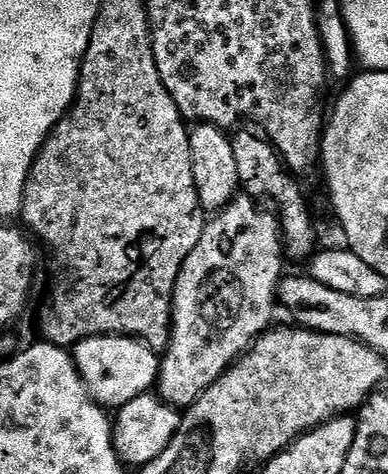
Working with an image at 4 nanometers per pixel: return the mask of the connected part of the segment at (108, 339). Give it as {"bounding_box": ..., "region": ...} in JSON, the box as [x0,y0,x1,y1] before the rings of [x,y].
{"bounding_box":[73,334,160,412],"region":[[[106,334],[96,338],[86,338],[73,347],[75,366],[83,377],[83,383],[87,385],[87,391],[92,402],[103,407],[108,412],[117,412],[129,400],[137,400],[137,396],[148,393],[158,383],[160,355],[151,350],[138,338],[126,338],[120,334]]]}

